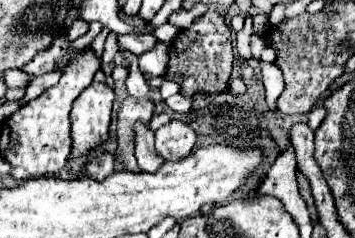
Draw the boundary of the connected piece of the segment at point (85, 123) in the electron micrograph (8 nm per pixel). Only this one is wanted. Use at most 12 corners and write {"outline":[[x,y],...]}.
{"outline":[[91,82],[73,102],[73,152],[107,140],[115,92]]}

